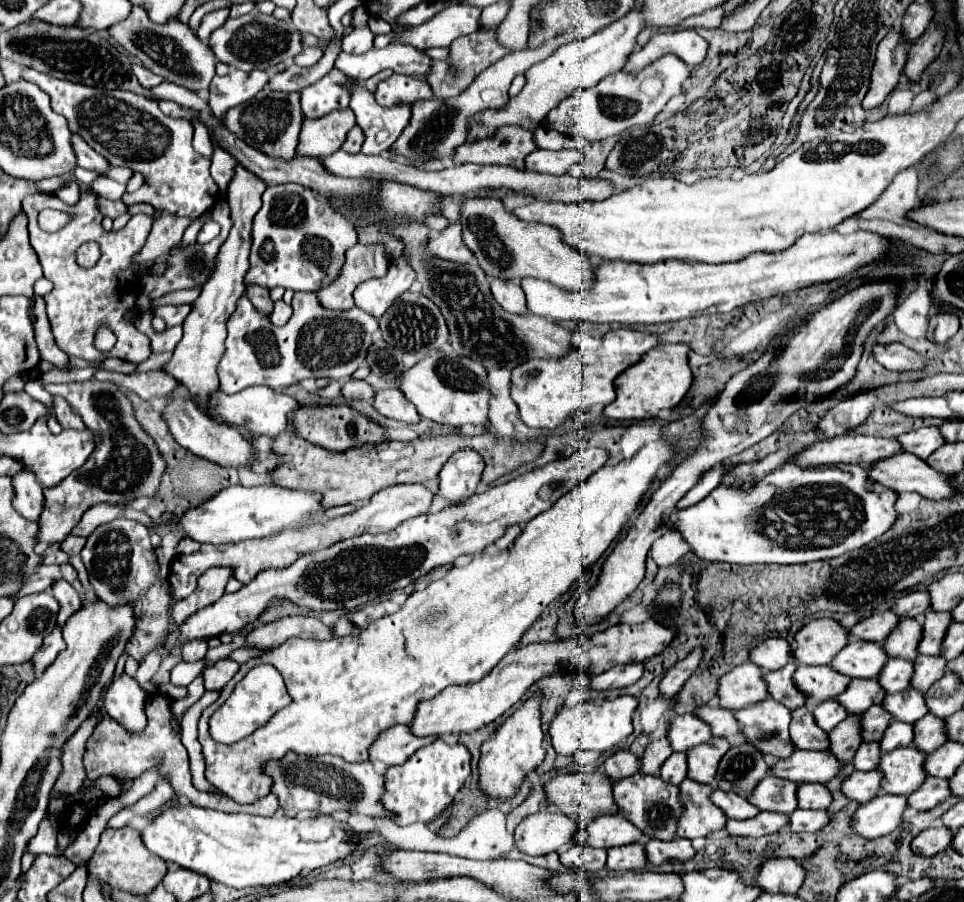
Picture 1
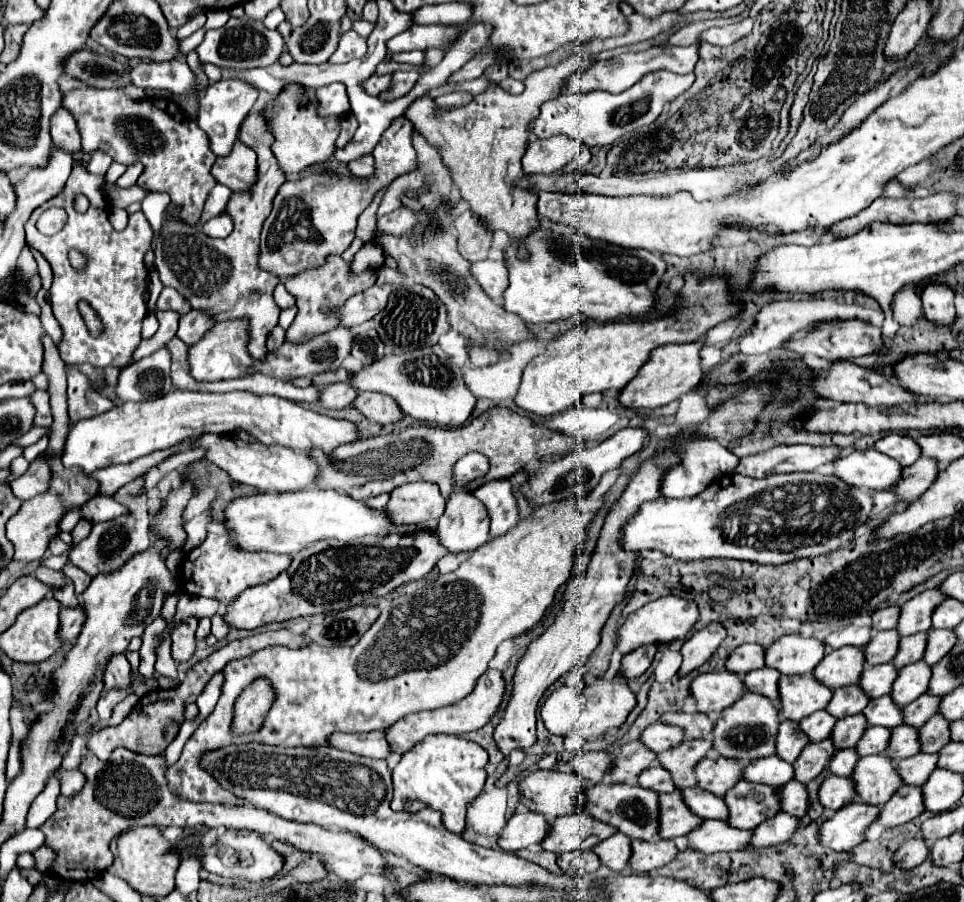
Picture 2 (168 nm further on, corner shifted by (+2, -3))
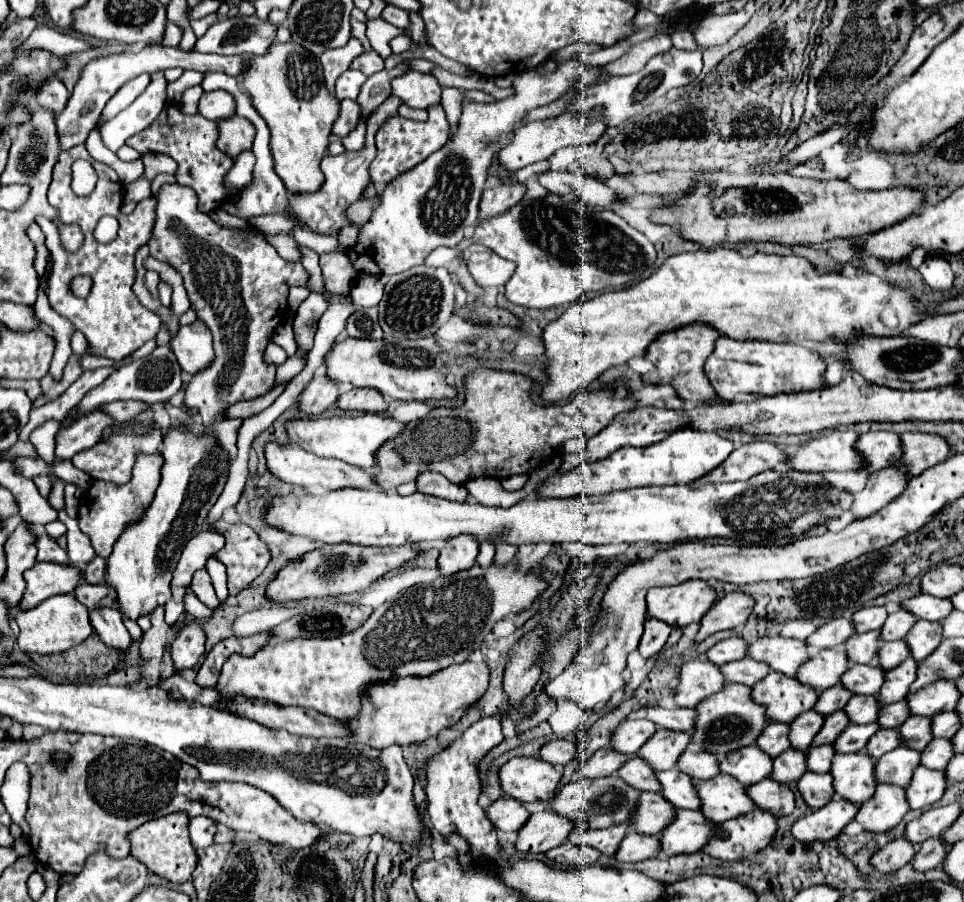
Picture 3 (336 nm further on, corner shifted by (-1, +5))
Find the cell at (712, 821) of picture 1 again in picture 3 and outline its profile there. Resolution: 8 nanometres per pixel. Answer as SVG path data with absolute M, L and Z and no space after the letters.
M643 792L637 812L629 826L641 834L661 834L661 828L673 820L673 804L669 804L659 792Z

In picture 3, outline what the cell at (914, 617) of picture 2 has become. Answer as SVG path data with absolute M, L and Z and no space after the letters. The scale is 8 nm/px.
M897 608L889 614L887 622L881 628L881 638L883 640L901 640L907 636L907 632L913 628L917 622L917 616L911 612L905 612L905 608Z

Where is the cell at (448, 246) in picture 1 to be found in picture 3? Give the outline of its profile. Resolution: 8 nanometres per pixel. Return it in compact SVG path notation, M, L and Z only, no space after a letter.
M497 184L491 188L485 188L479 204L479 220L489 220L493 216L501 216L501 212L507 212L521 200L525 194L525 184Z

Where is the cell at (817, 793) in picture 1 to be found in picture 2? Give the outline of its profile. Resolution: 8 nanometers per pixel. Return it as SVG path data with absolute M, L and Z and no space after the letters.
M796 780L786 782L782 788L776 788L776 794L780 798L780 810L802 818L808 810L808 794L806 794L806 786L798 784Z

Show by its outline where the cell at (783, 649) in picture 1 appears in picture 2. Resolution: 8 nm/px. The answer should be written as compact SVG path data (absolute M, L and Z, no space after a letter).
M742 644L726 658L726 670L734 674L746 674L764 666L764 648L758 644Z

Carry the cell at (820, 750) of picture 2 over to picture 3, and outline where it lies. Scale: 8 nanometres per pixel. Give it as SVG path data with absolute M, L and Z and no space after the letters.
M789 748L787 752L783 752L781 756L775 758L773 762L773 780L777 782L795 782L801 778L801 774L805 774L805 752L797 752L795 748Z

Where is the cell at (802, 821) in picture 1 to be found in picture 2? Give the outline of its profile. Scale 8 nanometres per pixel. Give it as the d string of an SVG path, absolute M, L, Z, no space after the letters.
M778 812L776 816L764 820L758 824L750 838L750 848L770 848L788 842L788 838L794 834L794 828L798 826L796 816L786 816L786 812Z

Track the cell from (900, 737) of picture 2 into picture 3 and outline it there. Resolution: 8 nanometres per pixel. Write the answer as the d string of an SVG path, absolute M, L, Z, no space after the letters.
M881 728L867 744L867 754L875 760L881 758L885 752L891 752L893 748L901 746L901 734L897 732L897 728Z

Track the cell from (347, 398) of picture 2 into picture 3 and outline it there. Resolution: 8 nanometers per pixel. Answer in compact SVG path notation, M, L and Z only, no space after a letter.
M325 374L313 376L313 380L309 382L307 390L301 396L299 410L303 416L319 416L321 412L337 404L337 396L339 396L339 386L333 384L329 376Z

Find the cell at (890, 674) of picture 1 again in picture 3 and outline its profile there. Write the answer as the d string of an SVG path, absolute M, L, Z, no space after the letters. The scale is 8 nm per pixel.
M853 664L843 676L841 684L853 694L877 694L885 682L885 670L881 666Z

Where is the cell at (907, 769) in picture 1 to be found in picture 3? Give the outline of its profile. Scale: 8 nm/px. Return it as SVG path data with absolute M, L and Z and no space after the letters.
M867 752L837 754L831 766L835 792L855 804L863 804L865 800L869 800L869 796L873 796L877 788L873 766L875 762Z

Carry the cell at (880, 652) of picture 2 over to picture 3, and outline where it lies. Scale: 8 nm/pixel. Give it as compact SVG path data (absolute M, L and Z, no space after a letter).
M879 630L855 634L855 636L851 636L851 640L845 642L845 652L847 652L849 660L855 664L875 664L879 642L881 642Z

